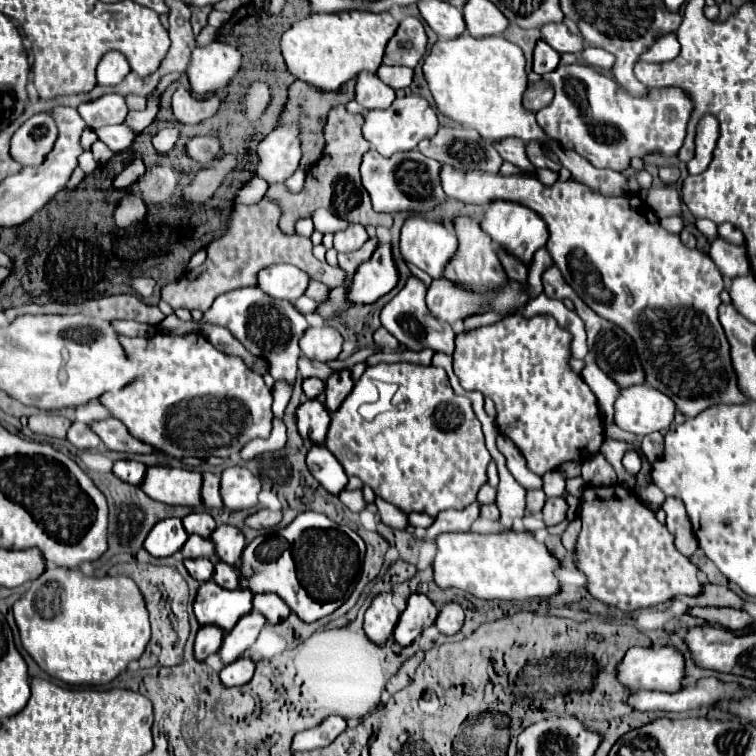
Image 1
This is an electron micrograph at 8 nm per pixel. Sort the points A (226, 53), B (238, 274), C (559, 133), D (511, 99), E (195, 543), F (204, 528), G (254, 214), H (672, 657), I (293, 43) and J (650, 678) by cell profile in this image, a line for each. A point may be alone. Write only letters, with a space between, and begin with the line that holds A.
A
B G
C
D
E
F
H J
I

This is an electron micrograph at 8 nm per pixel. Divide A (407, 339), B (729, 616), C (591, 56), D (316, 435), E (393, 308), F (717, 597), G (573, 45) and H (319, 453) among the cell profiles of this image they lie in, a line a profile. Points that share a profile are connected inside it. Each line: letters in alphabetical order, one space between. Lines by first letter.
A E
B
C
D
F
G
H

